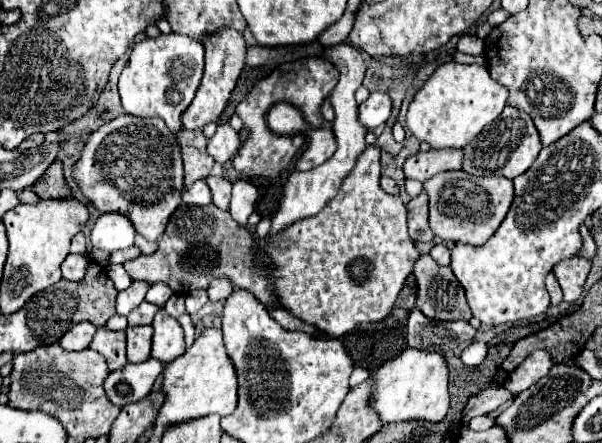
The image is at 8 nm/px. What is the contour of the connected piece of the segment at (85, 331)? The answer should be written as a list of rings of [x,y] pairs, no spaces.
[[[81,322],[81,324],[73,326],[67,334],[63,334],[63,338],[59,340],[59,344],[63,346],[63,350],[75,350],[75,352],[85,350],[85,348],[89,346],[89,342],[91,342],[95,330],[97,330],[97,328],[95,328],[93,324]]]

